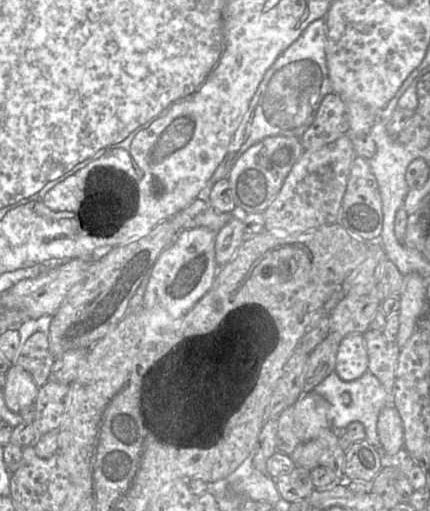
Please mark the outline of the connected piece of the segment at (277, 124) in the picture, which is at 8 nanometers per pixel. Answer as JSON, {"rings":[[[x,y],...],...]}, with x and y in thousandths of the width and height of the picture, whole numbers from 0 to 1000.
{"rings":[[[742,35],[716,49],[619,139],[577,215],[549,252],[528,292],[484,362],[488,368],[530,341],[551,311],[586,284],[626,266],[698,270],[726,243],[737,215],[770,164],[758,119],[758,45]]]}

